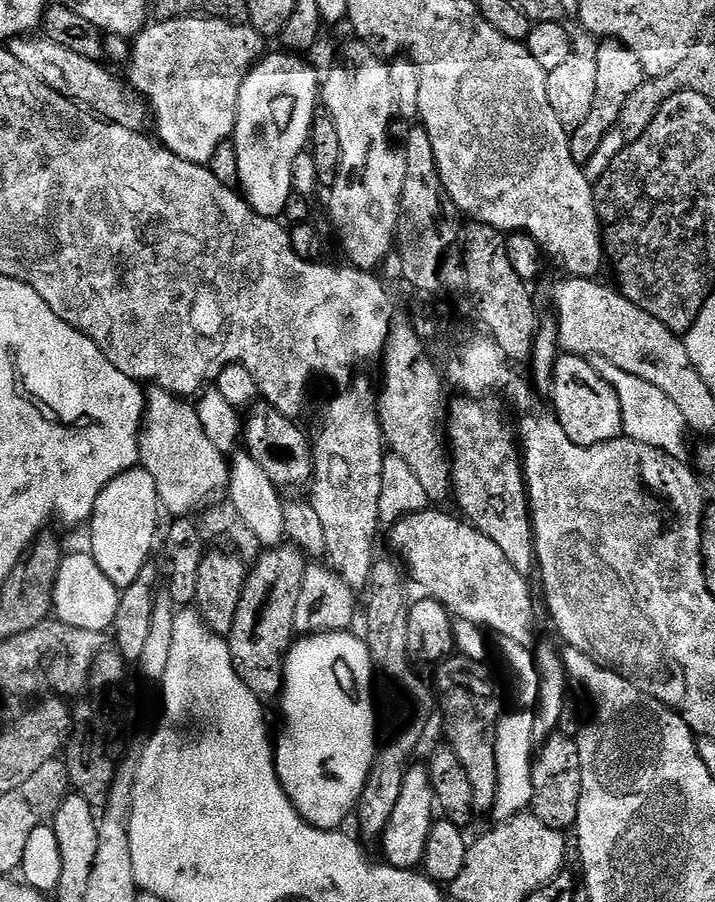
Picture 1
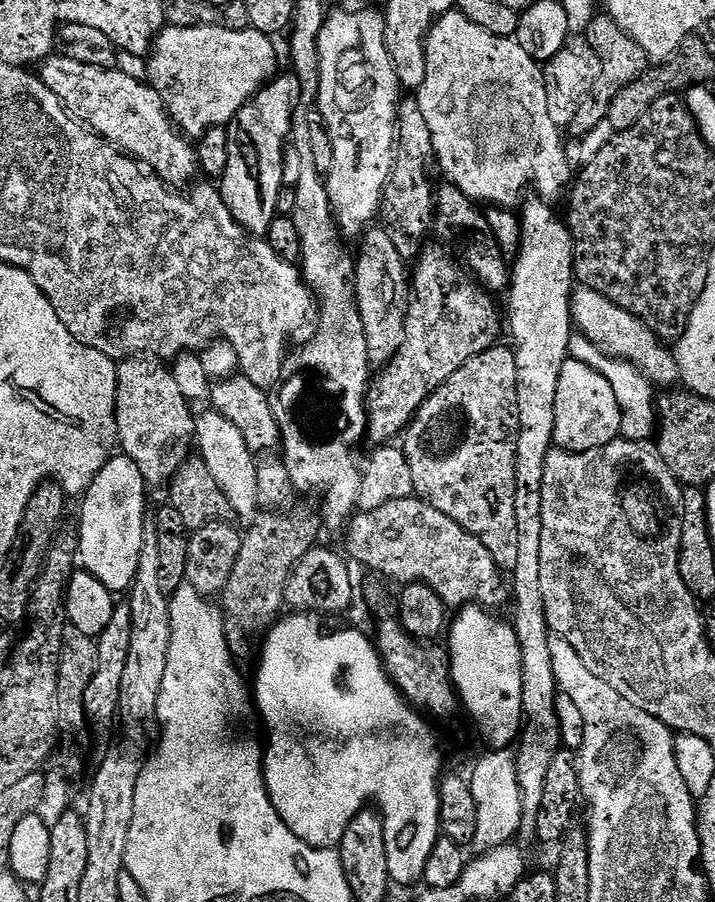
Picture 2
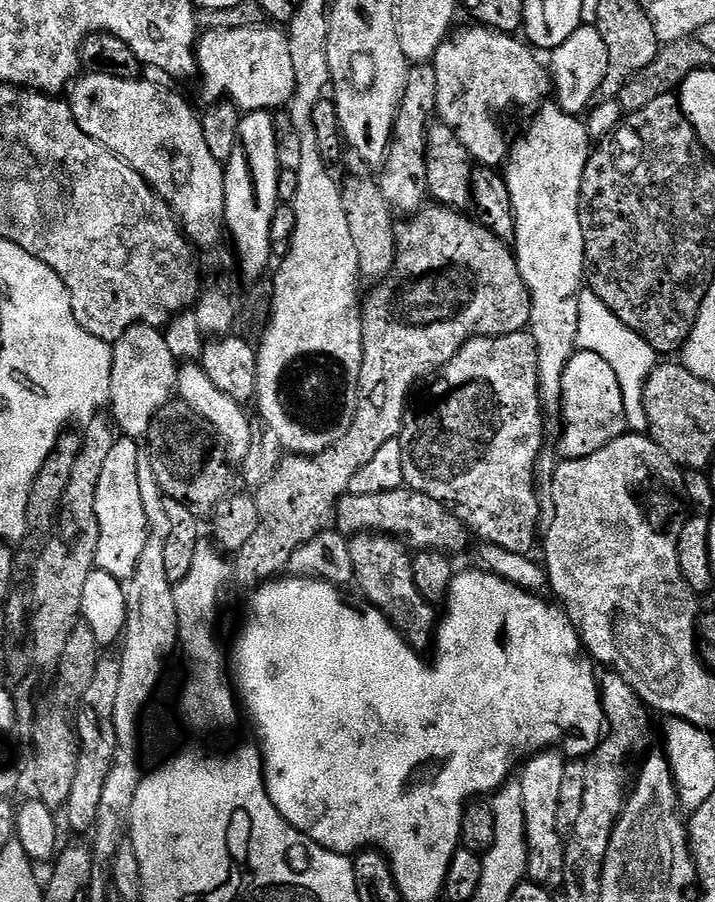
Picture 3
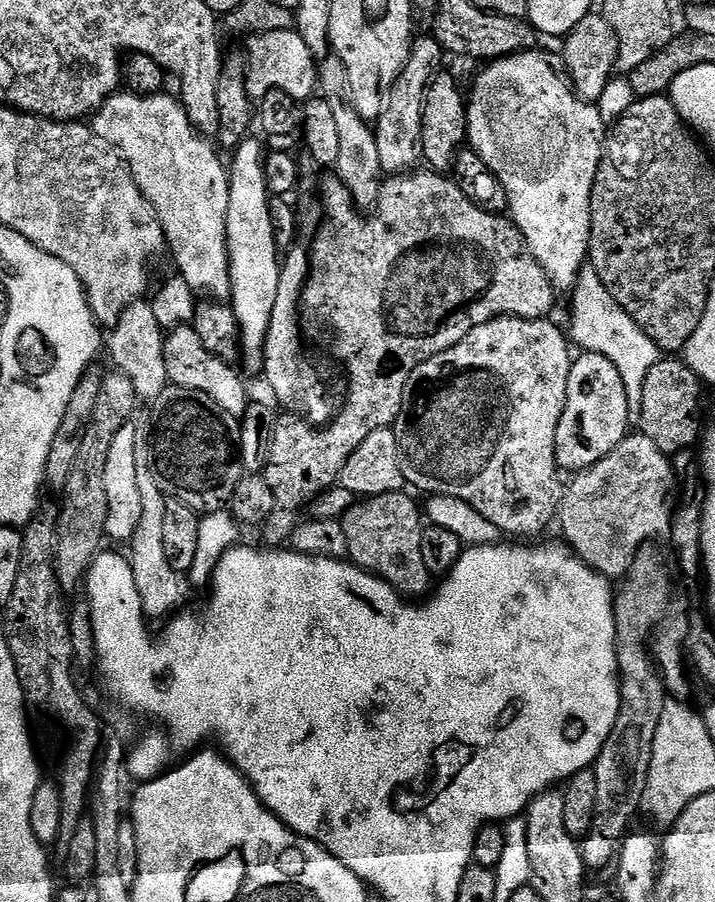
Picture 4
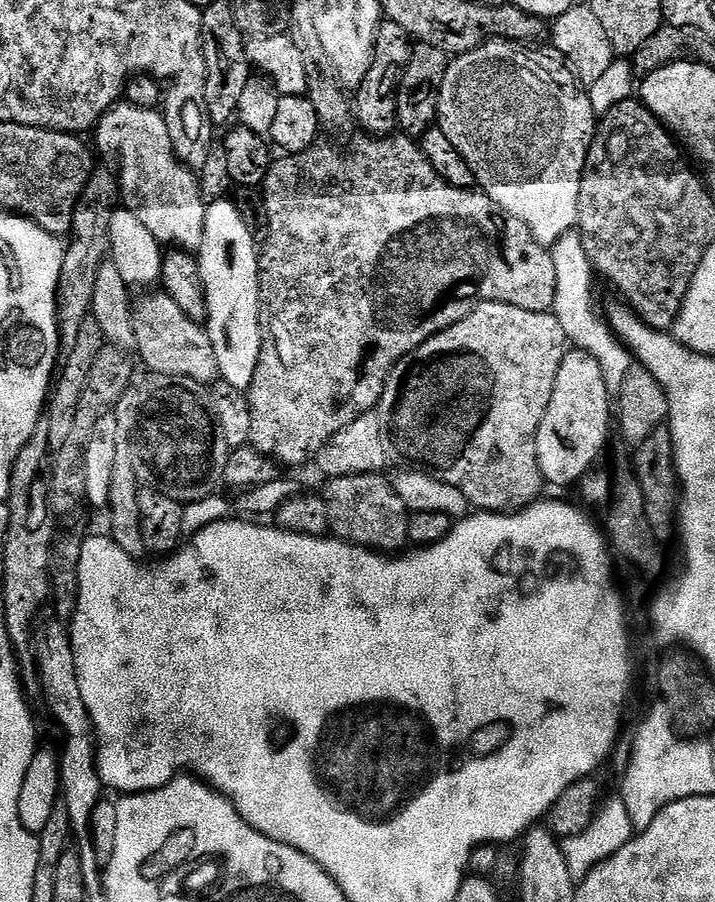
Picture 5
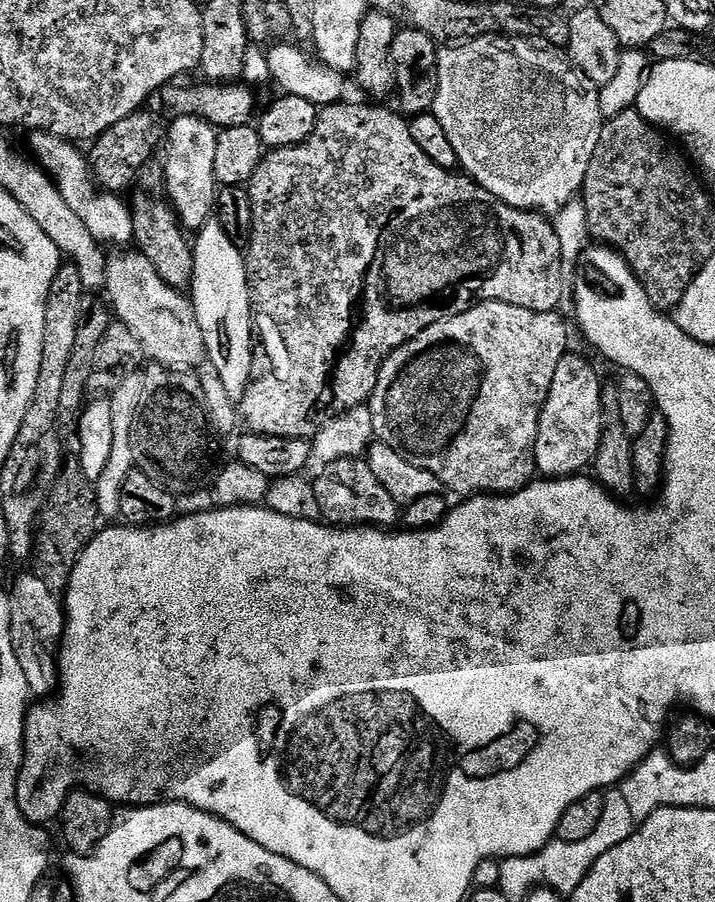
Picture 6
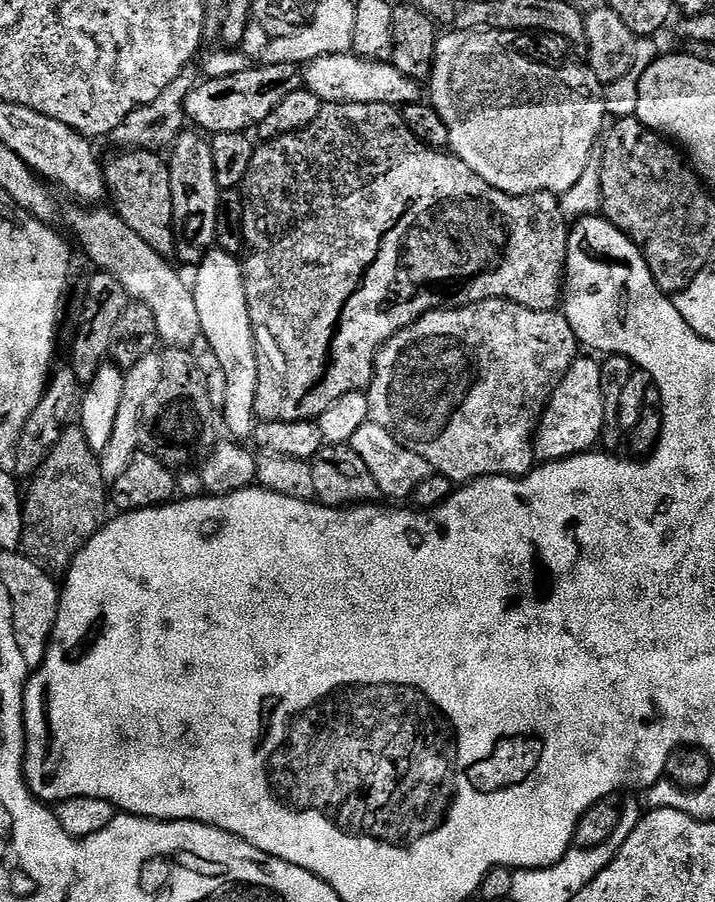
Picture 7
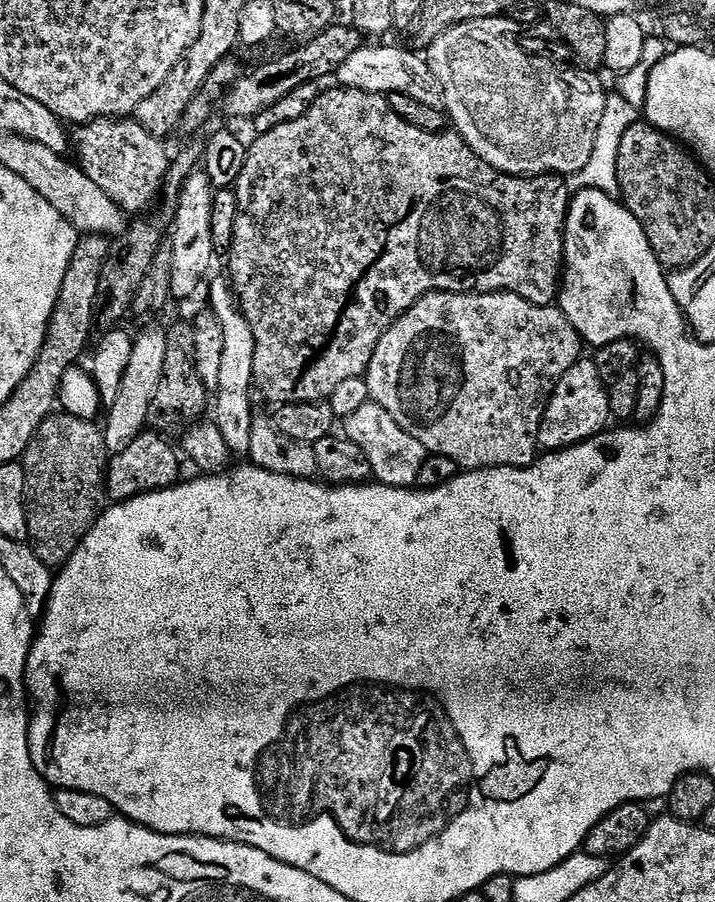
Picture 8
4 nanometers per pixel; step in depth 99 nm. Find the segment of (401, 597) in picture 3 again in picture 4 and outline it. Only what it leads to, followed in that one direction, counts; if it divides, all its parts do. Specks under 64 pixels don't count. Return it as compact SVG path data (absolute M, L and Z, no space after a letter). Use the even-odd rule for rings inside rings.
M401 490L361 499L353 503L344 513L342 523L348 547L347 559L364 572L371 572L377 579L384 580L401 597L416 598L412 596L422 595L427 590L428 581L430 581L429 572L422 560L422 536L426 524L422 519L421 505L419 508L406 493L407 491Z

